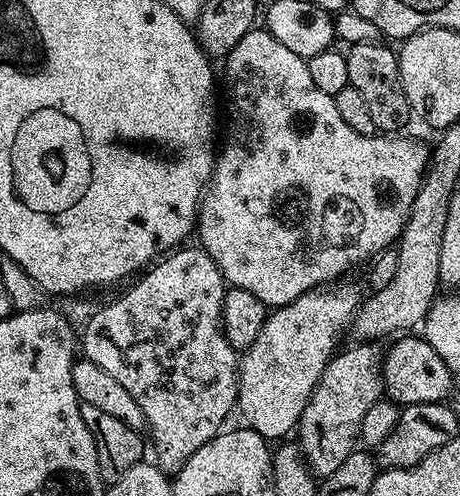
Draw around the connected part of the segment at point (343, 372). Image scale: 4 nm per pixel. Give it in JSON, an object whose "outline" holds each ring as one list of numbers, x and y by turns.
{"outline":[[361,341,358,347,338,350,329,360,329,367,321,375,307,409,295,428,301,456,314,476,335,473,343,461,358,446,363,419,371,405,383,398,383,355,372,342]]}

